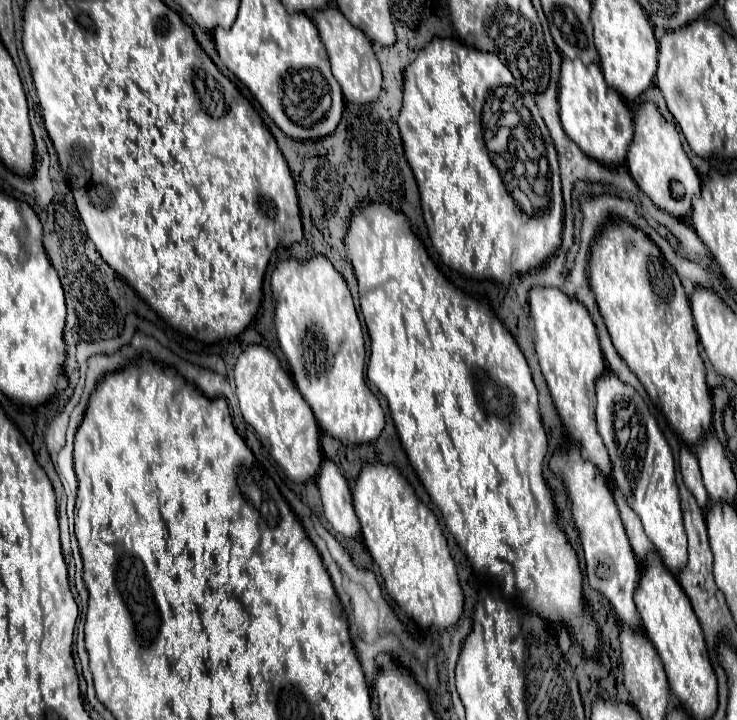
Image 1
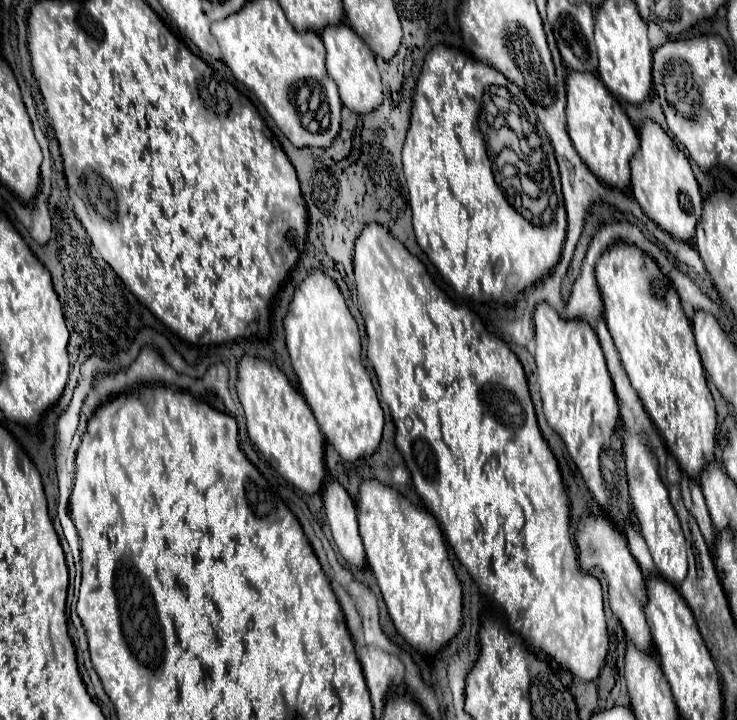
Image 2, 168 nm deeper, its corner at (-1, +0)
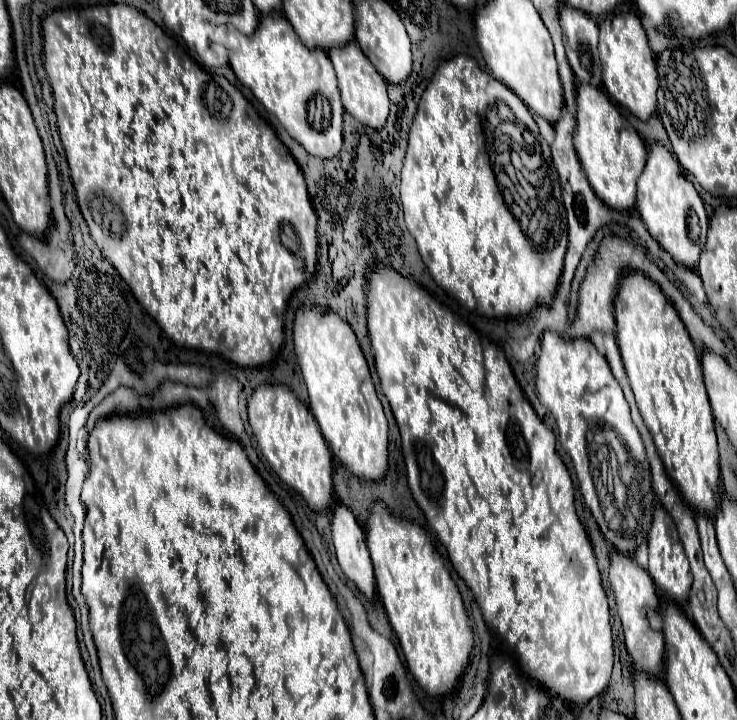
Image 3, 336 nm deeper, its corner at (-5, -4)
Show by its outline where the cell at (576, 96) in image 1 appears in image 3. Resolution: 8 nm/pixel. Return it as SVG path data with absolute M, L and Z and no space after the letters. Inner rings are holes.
M580 85L576 93L574 149L598 197L612 209L632 209L636 203L636 181L644 171L647 145L636 129L620 115L608 95L594 85Z

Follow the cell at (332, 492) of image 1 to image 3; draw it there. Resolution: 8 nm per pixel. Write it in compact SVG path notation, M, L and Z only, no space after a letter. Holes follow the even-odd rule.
M336 505L332 519L332 543L336 547L338 563L344 575L354 581L368 599L372 599L376 593L376 583L364 539L364 531L352 511L344 505Z

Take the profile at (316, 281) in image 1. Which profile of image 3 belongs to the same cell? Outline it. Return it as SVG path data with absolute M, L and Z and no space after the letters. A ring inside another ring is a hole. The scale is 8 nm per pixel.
M302 307L294 319L294 349L308 387L310 411L328 447L356 477L380 479L388 469L388 421L352 327L330 309Z

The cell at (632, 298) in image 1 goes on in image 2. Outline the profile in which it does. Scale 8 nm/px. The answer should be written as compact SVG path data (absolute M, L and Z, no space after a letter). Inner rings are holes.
M616 243L600 255L596 281L604 299L608 329L632 387L680 469L696 479L714 461L716 409L706 385L692 325L680 307L678 293L656 261L628 243Z

